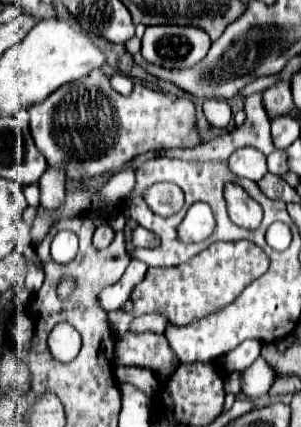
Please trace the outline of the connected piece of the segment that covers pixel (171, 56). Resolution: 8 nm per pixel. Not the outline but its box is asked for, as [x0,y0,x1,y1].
[141,27,211,69]

